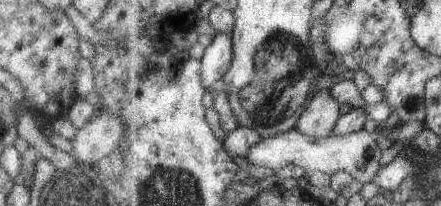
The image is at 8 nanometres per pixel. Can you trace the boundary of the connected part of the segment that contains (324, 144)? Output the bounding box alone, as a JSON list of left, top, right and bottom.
[247,129,381,185]

